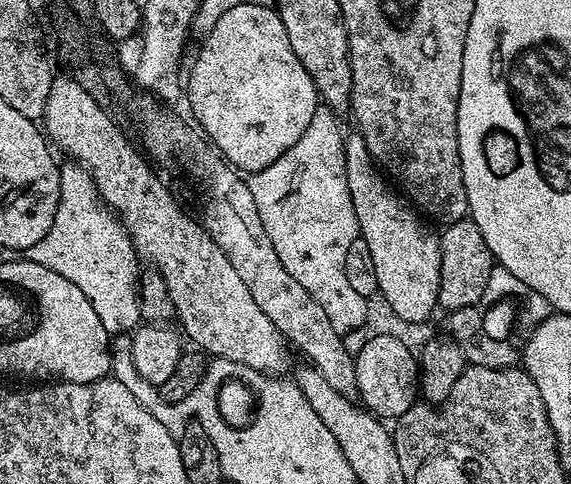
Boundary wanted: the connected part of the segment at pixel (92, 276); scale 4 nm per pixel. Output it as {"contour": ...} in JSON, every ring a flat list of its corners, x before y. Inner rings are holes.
{"contour":[[71,160,61,165,59,176,59,202,54,223,50,232,38,240,26,252,27,261,42,264,42,268,50,268,50,272,58,272,58,276,66,276,70,284,78,284,90,304,94,304,94,312,98,312,98,320,102,320,102,328,110,336,124,336,141,325,140,297,136,295,138,285,138,255,132,247,130,236,125,232,120,219,100,200,93,182,91,171]]}

